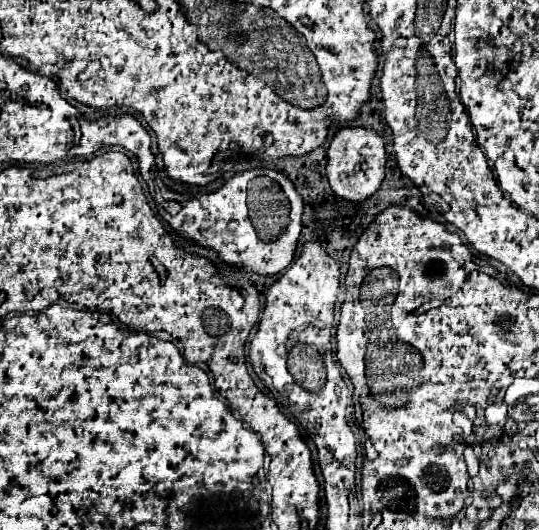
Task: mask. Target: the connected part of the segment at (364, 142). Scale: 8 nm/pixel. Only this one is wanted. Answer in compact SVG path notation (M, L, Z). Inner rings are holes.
M341 128L327 152L327 178L333 192L349 202L365 202L381 188L385 178L385 142L369 128Z

